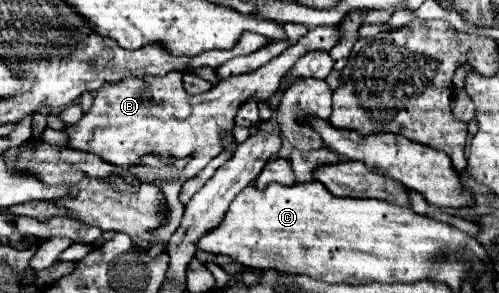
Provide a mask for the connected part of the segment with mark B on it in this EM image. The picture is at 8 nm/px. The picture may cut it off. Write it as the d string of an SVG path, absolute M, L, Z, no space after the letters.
M338 25L336 27L316 27L306 37L302 37L298 43L290 45L284 53L280 53L278 57L274 57L266 65L258 67L256 71L250 71L250 73L244 73L244 75L232 75L228 79L220 79L210 91L206 91L202 95L188 95L188 93L184 93L182 71L170 71L164 77L130 77L130 79L120 81L120 83L102 85L98 89L98 95L96 95L94 103L92 103L92 109L80 119L80 123L64 129L64 133L70 135L70 145L68 147L78 149L78 151L86 151L86 153L94 153L94 155L106 159L108 163L112 163L116 167L142 165L140 157L150 155L150 153L160 157L162 163L166 163L166 165L174 163L174 159L190 157L190 161L186 163L186 169L182 171L182 175L178 175L176 179L160 183L160 187L162 187L162 191L164 191L164 195L168 199L170 214L168 223L158 229L154 229L154 231L150 231L150 234L158 240L168 243L170 237L180 226L184 214L185 207L178 199L182 183L186 179L190 179L190 177L196 177L196 173L200 173L216 155L220 155L220 151L222 151L220 133L222 131L232 131L236 109L240 109L240 105L244 105L244 101L252 101L252 97L256 97L258 101L268 101L278 91L278 87L282 83L282 77L288 75L288 71L296 65L296 61L302 55L306 55L310 51L330 51L340 39L342 39L342 33L340 33Z

